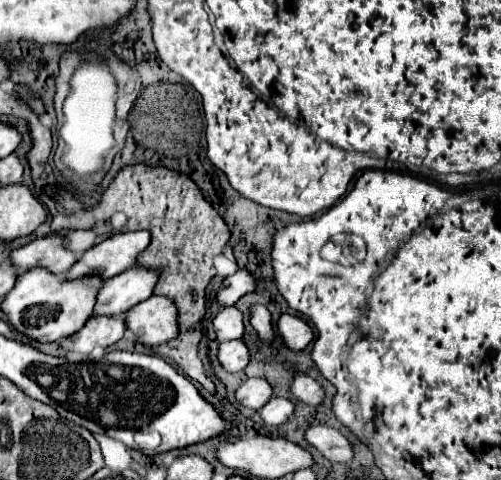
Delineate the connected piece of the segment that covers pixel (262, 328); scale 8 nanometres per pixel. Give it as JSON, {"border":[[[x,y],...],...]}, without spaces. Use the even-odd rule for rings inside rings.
{"border":[[[252,305],[250,307],[250,323],[264,341],[272,341],[276,337],[274,329],[270,325],[270,311],[264,305]]]}

